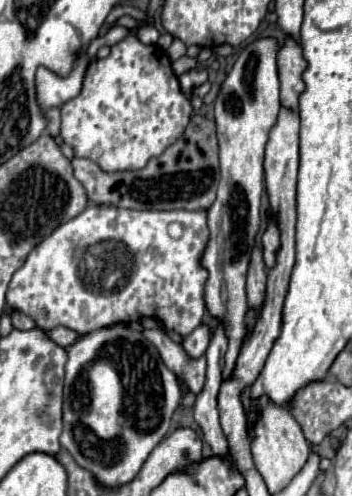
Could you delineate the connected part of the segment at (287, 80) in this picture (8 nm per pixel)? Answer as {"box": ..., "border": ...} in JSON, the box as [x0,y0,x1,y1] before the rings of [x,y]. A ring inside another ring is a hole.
{"box":[278,40,308,112],"border":[[[288,40],[280,48],[278,66],[280,66],[280,98],[282,98],[282,106],[298,112],[300,94],[306,90],[302,74],[308,68],[308,62],[302,56],[302,48],[294,40]]]}

